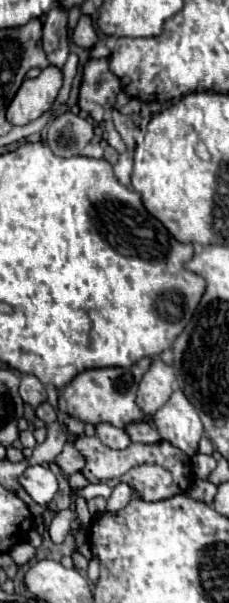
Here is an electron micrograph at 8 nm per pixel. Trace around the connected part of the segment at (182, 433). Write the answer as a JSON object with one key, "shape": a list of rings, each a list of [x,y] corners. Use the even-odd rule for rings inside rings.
{"shape":[[[175,391],[169,401],[153,415],[153,423],[161,439],[193,457],[199,451],[203,437],[203,423],[181,391]]]}

